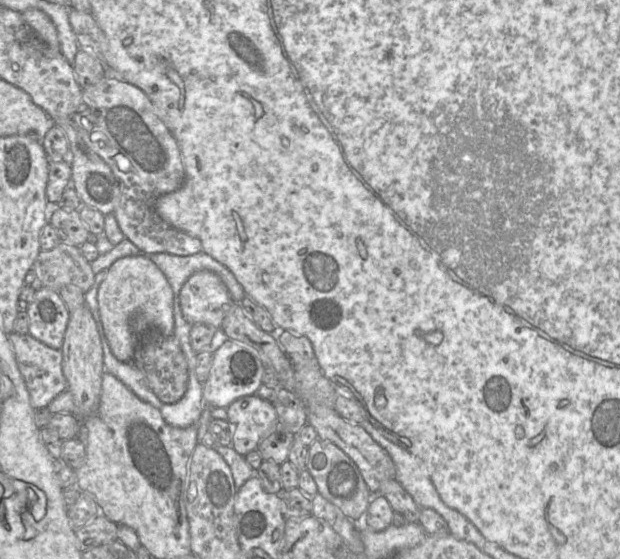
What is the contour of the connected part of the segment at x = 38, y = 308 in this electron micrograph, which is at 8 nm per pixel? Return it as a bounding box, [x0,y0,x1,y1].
[27,287,70,349]

